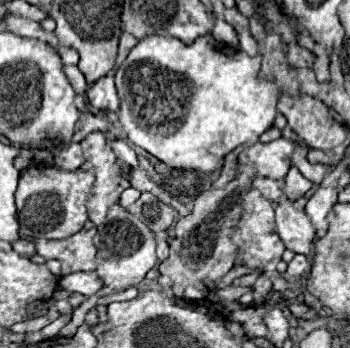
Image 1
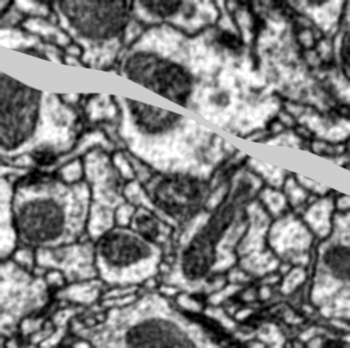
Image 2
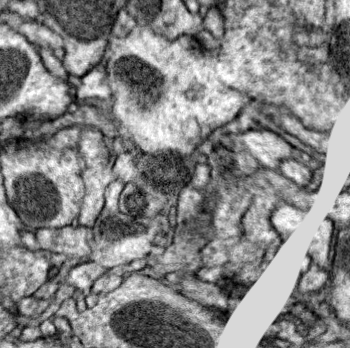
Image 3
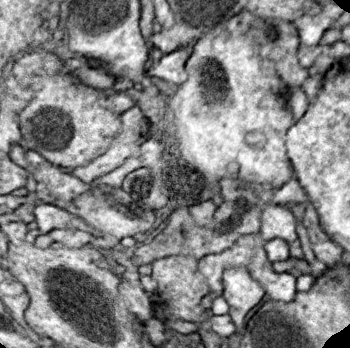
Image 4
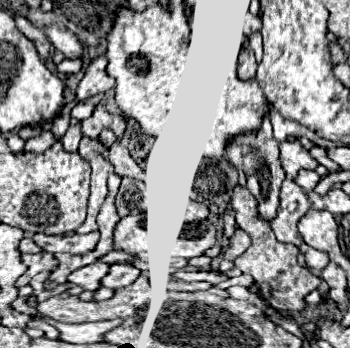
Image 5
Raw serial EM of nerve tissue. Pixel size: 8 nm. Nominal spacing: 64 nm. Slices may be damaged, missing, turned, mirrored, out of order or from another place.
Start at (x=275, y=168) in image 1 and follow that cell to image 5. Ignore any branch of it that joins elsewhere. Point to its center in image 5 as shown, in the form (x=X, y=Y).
(x=294, y=157)

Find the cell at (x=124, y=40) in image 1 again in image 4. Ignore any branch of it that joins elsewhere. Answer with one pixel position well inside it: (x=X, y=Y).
(x=241, y=23)

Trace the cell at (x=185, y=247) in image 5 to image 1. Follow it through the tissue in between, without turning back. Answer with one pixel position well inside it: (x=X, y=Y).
(x=126, y=249)

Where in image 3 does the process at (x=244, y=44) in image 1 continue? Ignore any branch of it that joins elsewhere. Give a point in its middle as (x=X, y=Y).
(x=213, y=22)

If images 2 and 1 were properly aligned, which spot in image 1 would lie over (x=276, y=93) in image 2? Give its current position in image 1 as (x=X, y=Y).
(x=275, y=97)

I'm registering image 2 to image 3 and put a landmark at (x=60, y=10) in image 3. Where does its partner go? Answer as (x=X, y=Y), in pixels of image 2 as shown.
(x=75, y=10)

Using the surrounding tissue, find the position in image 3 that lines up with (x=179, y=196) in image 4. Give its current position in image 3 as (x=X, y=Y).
(x=173, y=183)

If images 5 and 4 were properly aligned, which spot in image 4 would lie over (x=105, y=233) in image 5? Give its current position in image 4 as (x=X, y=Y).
(x=93, y=191)

